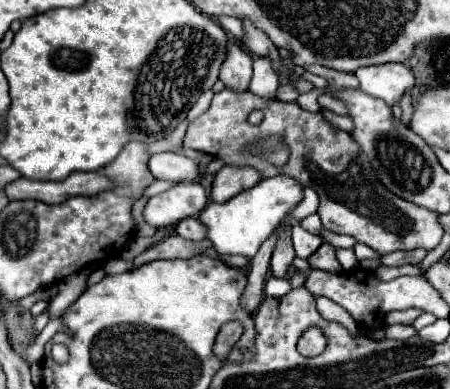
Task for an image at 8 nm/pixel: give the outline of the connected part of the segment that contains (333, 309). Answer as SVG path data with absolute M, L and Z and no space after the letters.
M318 296L316 298L316 308L318 308L318 312L326 318L326 320L334 320L334 322L340 322L342 326L346 326L350 332L354 332L354 334L360 334L362 330L358 328L358 324L354 322L354 318L342 308L342 306L338 306L336 302L332 302L332 300L328 300L328 298L324 298L324 296Z

